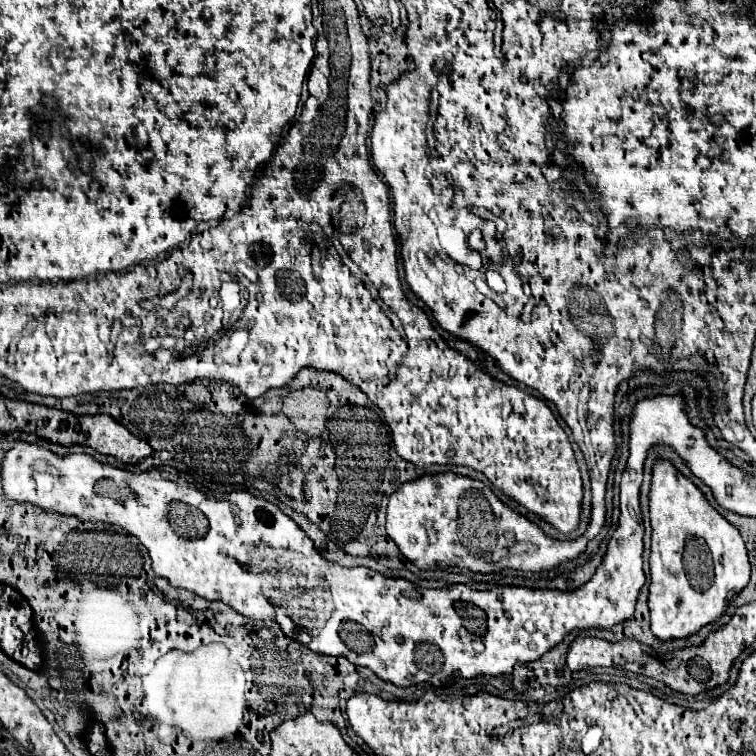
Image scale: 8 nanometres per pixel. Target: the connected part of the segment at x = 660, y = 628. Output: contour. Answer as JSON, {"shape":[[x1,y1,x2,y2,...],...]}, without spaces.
{"shape":[[657,460,649,492,651,508,651,632,667,642,689,638,721,618,735,596,749,584,749,558,743,538,669,462]]}

